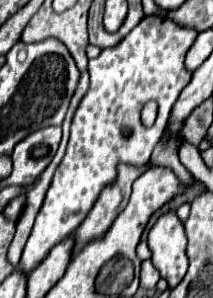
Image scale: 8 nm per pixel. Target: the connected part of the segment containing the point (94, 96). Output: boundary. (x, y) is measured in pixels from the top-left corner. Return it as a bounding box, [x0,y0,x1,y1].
[18,17,196,275]

